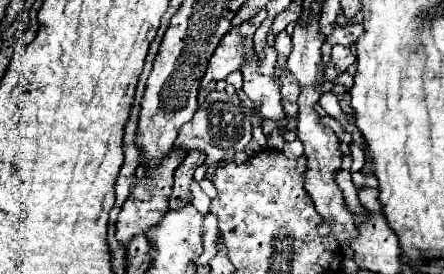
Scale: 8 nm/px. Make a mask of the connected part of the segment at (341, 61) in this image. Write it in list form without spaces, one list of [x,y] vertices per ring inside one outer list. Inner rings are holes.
[[[333,45],[333,53],[331,53],[331,61],[337,65],[337,69],[343,73],[347,71],[347,67],[351,63],[355,63],[355,53],[351,51],[351,47],[341,47],[341,45]]]

